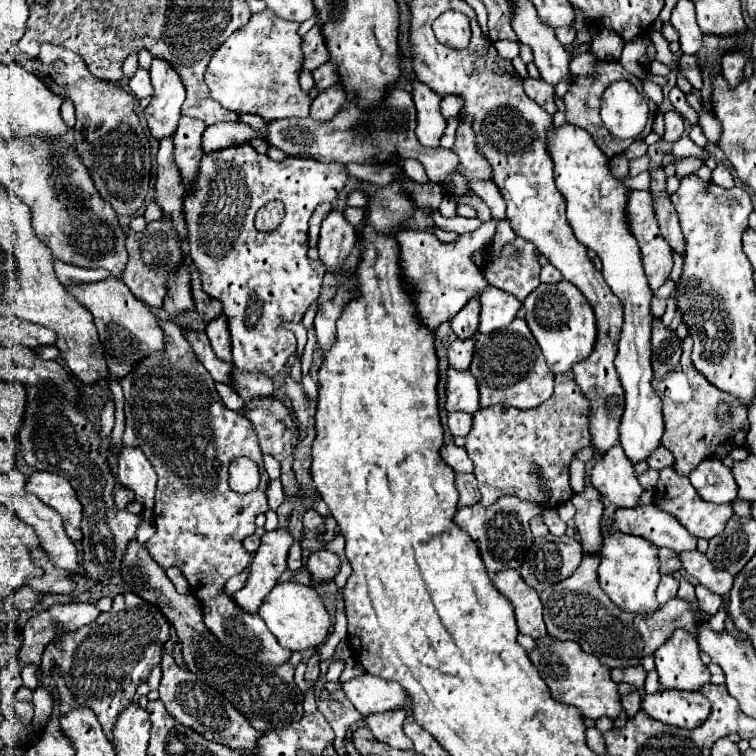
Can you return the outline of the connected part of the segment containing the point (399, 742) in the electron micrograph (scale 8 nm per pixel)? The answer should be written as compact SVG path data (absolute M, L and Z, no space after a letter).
M393 709L387 713L369 715L365 719L365 723L371 729L371 733L375 735L375 739L379 739L395 749L411 749L413 747L411 739L407 739L403 733L405 717L407 717L405 709Z

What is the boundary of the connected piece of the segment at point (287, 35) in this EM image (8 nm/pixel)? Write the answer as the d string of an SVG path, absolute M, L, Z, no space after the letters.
M271 9L255 13L251 21L227 37L227 41L215 51L207 67L207 85L211 97L225 109L255 113L265 121L287 117L309 117L309 105L313 97L299 87L301 73L301 37L297 35L299 23L279 21Z

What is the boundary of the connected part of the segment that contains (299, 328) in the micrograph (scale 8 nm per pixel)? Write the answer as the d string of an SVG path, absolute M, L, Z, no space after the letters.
M289 323L289 329L295 333L295 337L297 337L297 355L301 355L303 353L303 347L305 347L305 343L307 343L307 329L303 327L303 323L299 323L299 325L295 325L295 323Z

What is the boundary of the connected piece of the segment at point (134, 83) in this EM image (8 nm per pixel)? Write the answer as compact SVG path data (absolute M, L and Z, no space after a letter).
M139 67L137 73L135 73L135 75L131 77L131 81L129 81L129 87L131 87L131 91L133 91L133 95L135 95L137 99L143 99L143 97L147 97L147 95L153 95L149 71Z

